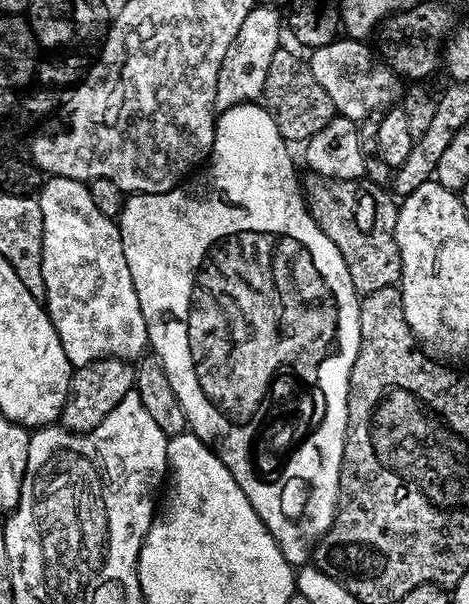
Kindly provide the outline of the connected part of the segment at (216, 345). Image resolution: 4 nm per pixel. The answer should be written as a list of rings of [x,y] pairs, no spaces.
[[[251,102],[225,109],[217,117],[214,148],[208,157],[210,189],[207,192],[193,192],[187,186],[179,186],[171,192],[160,194],[136,192],[127,195],[116,223],[124,242],[124,258],[128,258],[128,270],[136,286],[136,298],[140,298],[149,347],[153,355],[162,359],[168,382],[172,382],[172,390],[176,390],[176,398],[180,398],[180,406],[184,406],[189,431],[199,436],[222,459],[232,478],[236,478],[240,490],[244,490],[252,510],[256,510],[280,546],[284,558],[292,566],[301,566],[311,559],[319,538],[332,526],[334,515],[338,513],[338,483],[346,441],[350,371],[356,362],[362,339],[359,293],[352,286],[352,278],[340,250],[332,238],[316,226],[312,214],[306,209],[304,188],[286,148],[289,148],[288,142],[280,134],[269,108]]]

